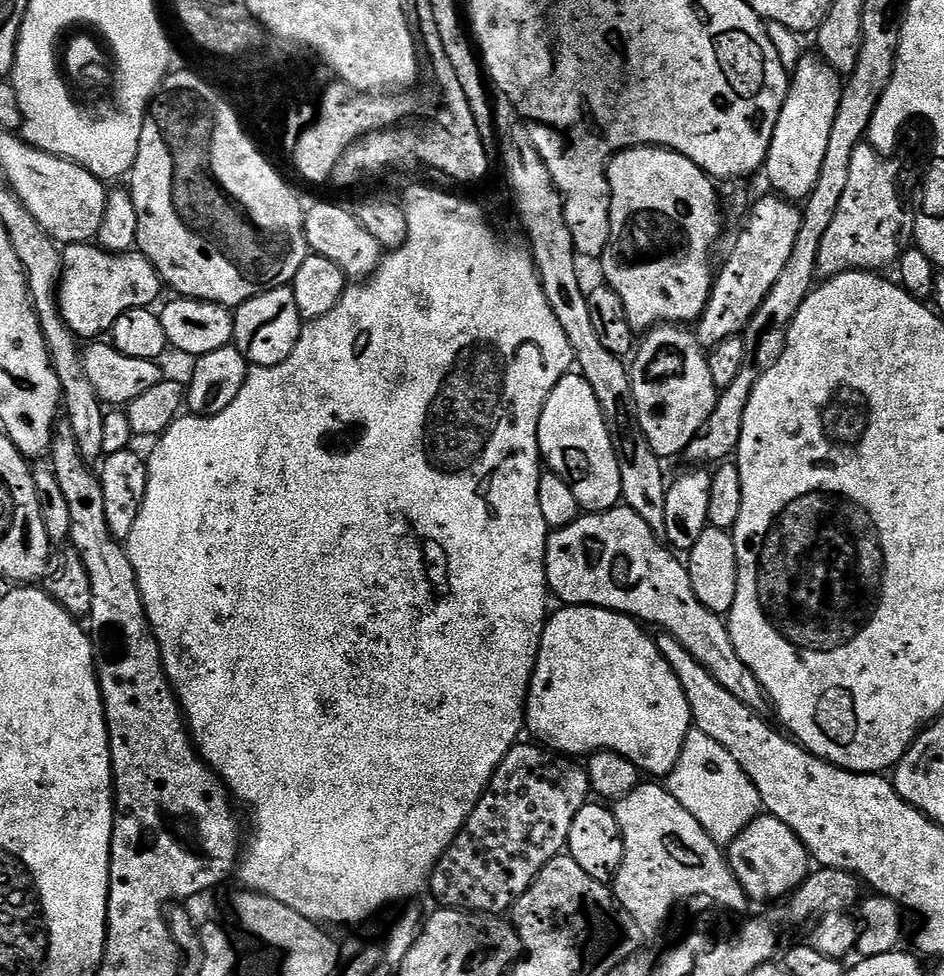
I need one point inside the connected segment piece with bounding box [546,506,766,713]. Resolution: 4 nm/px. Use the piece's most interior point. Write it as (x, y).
(611, 559)

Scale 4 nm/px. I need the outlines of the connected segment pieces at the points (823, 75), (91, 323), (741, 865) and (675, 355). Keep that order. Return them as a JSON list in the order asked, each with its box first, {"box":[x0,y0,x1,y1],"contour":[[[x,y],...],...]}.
[{"box":[766,54,842,202],"contour":[[[818,54],[801,55],[798,66],[791,73],[786,102],[780,106],[778,126],[770,142],[766,173],[772,183],[771,191],[793,202],[803,202],[814,190],[822,162],[826,158],[826,145],[830,143],[830,130],[842,91],[842,77]]]},{"box":[58,242,160,338],"contour":[[[92,242],[69,244],[63,249],[58,303],[66,326],[78,338],[100,338],[103,332],[111,333],[114,322],[126,310],[152,308],[160,296],[160,288],[158,270],[138,250],[105,252]]]},{"box":[726,814,810,902],"contour":[[[767,814],[751,820],[732,839],[732,843],[726,848],[726,859],[737,884],[752,902],[776,899],[779,901],[787,897],[800,887],[810,871],[810,857],[804,843],[778,818]]]},{"box":[630,326,718,457],"contour":[[[657,326],[643,337],[644,345],[635,349],[630,360],[630,375],[633,390],[633,406],[639,428],[656,456],[679,457],[694,442],[694,434],[706,426],[706,418],[714,414],[718,389],[710,378],[710,366],[706,350],[696,341],[695,331],[684,326]]]}]

